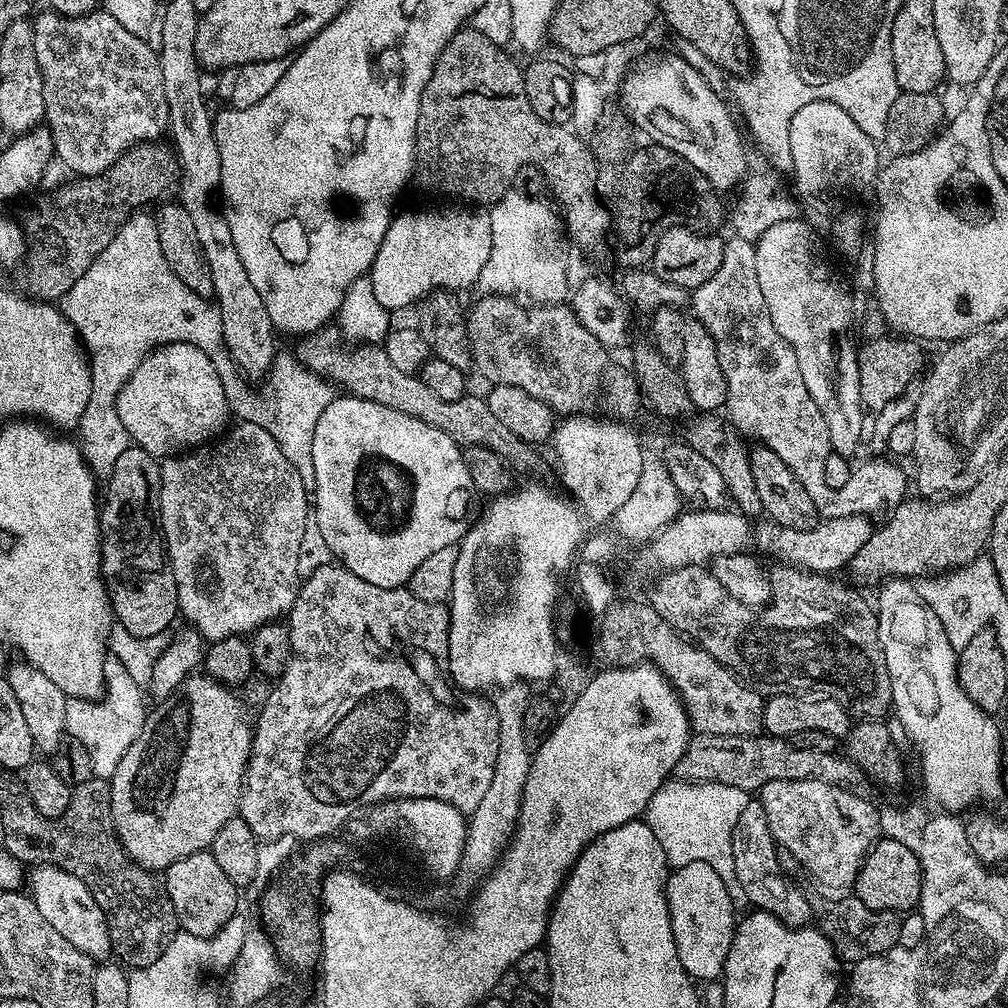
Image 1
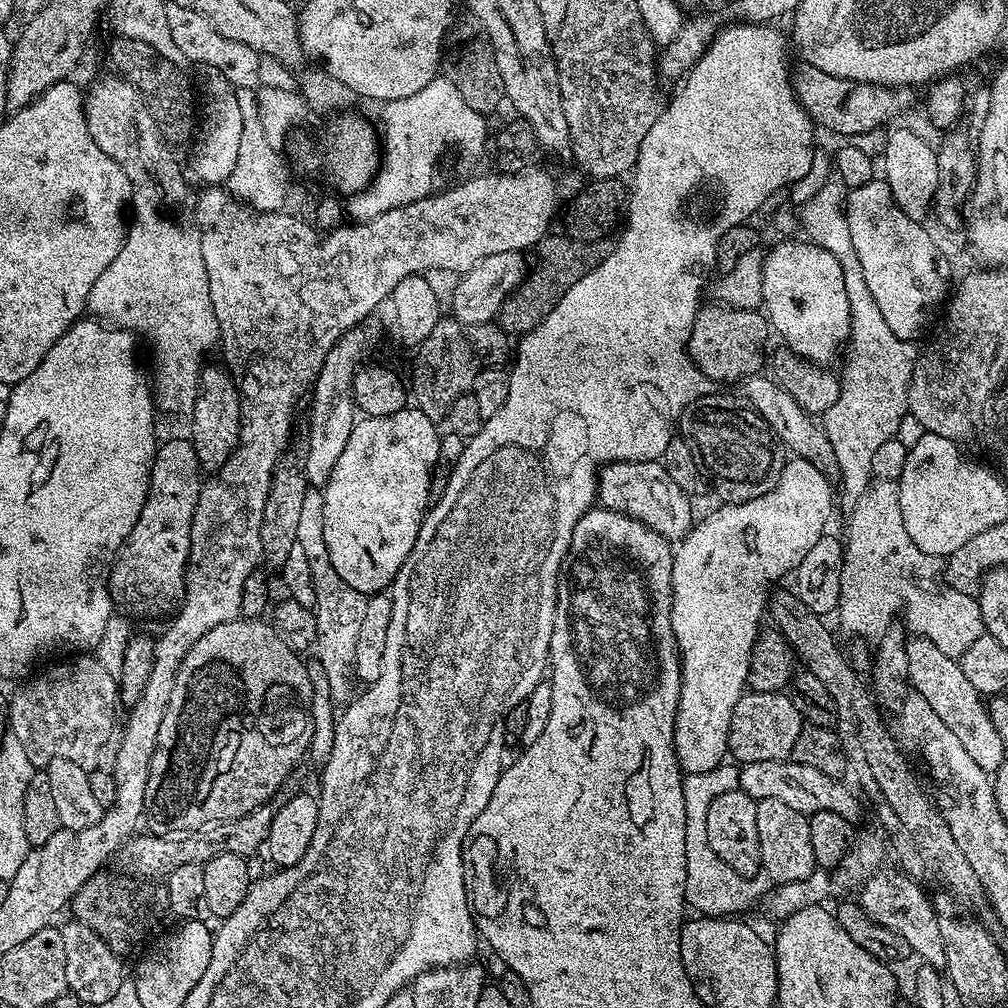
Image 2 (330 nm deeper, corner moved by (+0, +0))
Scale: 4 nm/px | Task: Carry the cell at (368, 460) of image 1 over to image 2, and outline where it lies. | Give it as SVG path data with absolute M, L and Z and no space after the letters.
M405 406L400 412L395 412L389 416L369 416L357 419L352 426L350 442L346 442L346 450L338 457L338 463L334 466L334 474L330 474L328 483L324 485L322 491L324 495L324 514L325 514L325 542L329 551L330 562L334 570L338 572L346 585L352 586L365 594L380 594L391 585L396 579L398 570L406 562L410 550L414 550L414 542L418 538L418 530L424 521L424 513L430 507L430 482L432 481L432 468L438 458L438 446L440 445L441 433L436 432L437 425L433 420L422 414L422 410L415 406Z

